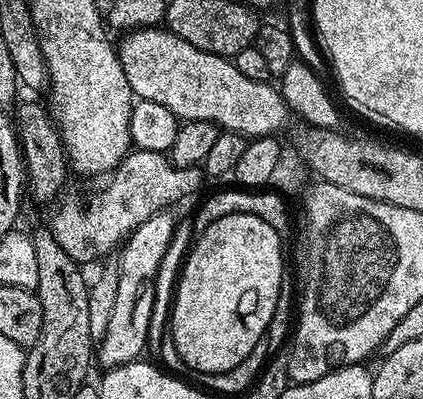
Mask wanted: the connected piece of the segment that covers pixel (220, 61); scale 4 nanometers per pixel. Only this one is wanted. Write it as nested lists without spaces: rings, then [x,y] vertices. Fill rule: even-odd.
[[[166,27],[141,28],[122,37],[117,51],[132,97],[165,106],[179,121],[216,124],[220,130],[254,138],[275,136],[287,124],[289,109],[274,83],[253,82],[237,70],[234,59],[189,46]]]

